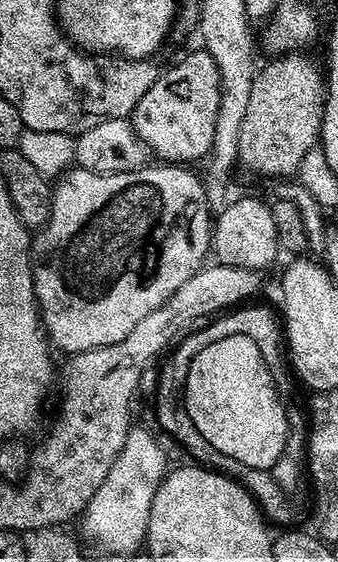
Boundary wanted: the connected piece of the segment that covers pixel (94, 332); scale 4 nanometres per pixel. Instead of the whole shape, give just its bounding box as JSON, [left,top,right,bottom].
[30,163,210,354]

